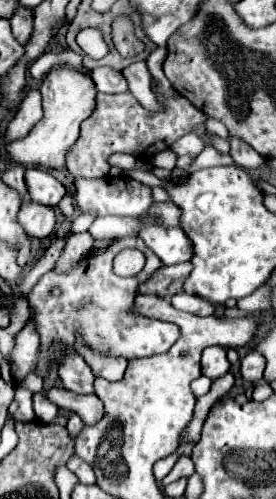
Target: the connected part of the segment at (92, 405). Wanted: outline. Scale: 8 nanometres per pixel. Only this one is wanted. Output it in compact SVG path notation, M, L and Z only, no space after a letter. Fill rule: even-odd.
M54 386L48 388L48 390L42 390L42 394L52 404L56 404L58 408L64 408L64 410L80 414L84 424L96 424L104 416L104 406L94 394L80 396L80 394L72 394L68 390L64 390L64 388L60 390L60 388L54 388Z

